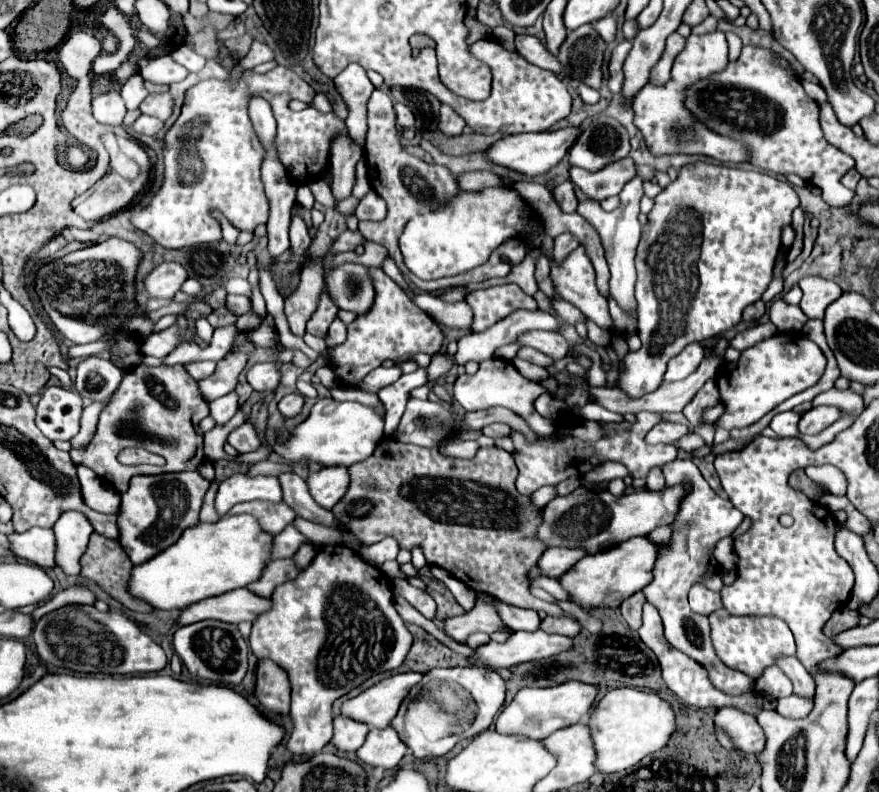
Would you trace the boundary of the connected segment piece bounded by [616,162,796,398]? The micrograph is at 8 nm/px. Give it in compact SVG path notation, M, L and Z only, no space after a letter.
M706 162L684 166L676 182L664 188L654 200L654 210L648 214L636 252L638 336L642 348L624 356L624 370L616 382L616 386L630 398L658 390L672 356L690 342L702 342L728 332L742 320L744 308L762 298L772 280L774 262L782 246L782 228L792 222L792 210L796 208L796 192L788 182L764 172Z

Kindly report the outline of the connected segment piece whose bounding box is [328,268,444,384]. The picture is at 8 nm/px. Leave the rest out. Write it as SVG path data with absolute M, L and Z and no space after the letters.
M370 268L370 276L376 288L376 300L368 314L356 318L348 326L348 340L330 352L330 362L336 378L344 384L360 382L368 372L378 368L382 362L392 360L394 364L402 364L416 354L434 356L442 350L442 330L440 326L426 316L408 296L406 292L380 268Z

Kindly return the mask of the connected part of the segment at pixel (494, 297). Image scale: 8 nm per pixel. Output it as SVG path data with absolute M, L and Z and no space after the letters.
M502 284L492 286L486 290L472 292L468 298L468 304L474 310L474 324L472 332L484 332L498 320L506 318L508 314L524 308L524 310L536 310L536 300L528 296L518 284Z

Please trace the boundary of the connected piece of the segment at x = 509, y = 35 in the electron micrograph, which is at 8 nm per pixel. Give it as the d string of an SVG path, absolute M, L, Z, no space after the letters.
M500 25L493 29L494 37L498 38L508 50L514 50L513 30Z

